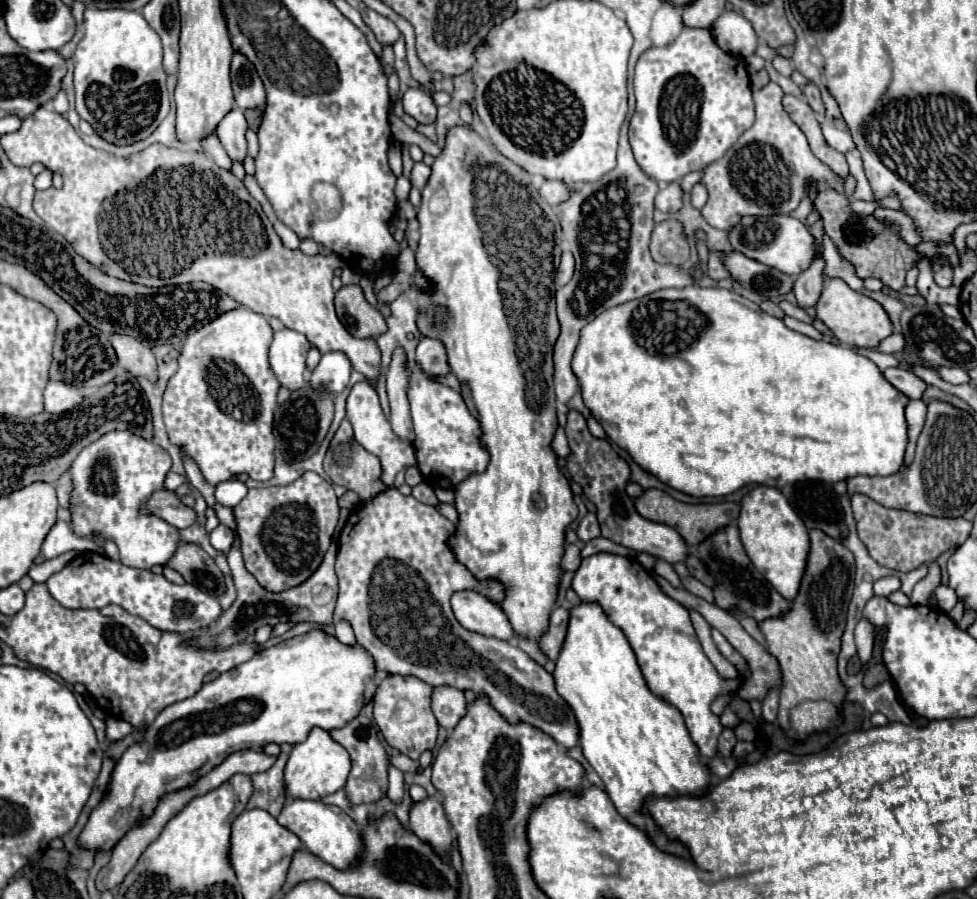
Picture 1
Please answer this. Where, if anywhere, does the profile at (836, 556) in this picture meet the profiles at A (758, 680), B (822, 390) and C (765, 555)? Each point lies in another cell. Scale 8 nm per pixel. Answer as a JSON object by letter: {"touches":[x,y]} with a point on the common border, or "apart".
{"A":{"touches":[778,664]},"B":"apart","C":{"touches":[805,565]}}

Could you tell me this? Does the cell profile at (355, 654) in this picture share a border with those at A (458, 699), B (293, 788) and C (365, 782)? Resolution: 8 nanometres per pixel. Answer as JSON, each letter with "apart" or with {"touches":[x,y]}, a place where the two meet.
{"A":"apart","B":{"touches":[310,731]},"C":{"touches":[344,724]}}

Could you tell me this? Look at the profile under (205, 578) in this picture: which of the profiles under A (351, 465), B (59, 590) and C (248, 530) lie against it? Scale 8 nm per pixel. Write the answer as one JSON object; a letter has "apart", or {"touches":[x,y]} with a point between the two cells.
{"A":"apart","B":{"touches":[201,590]},"C":"apart"}

